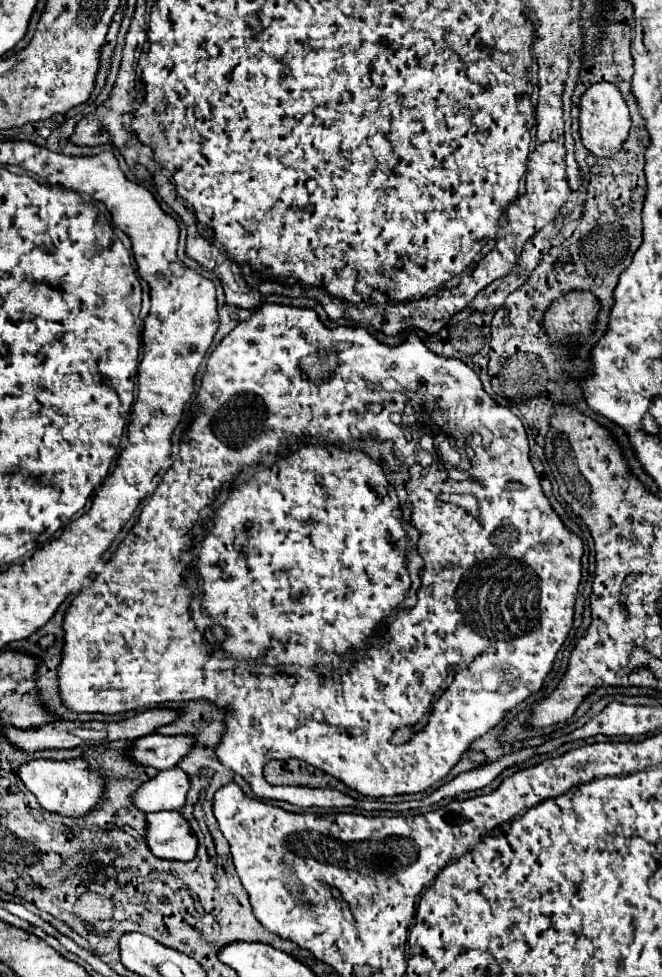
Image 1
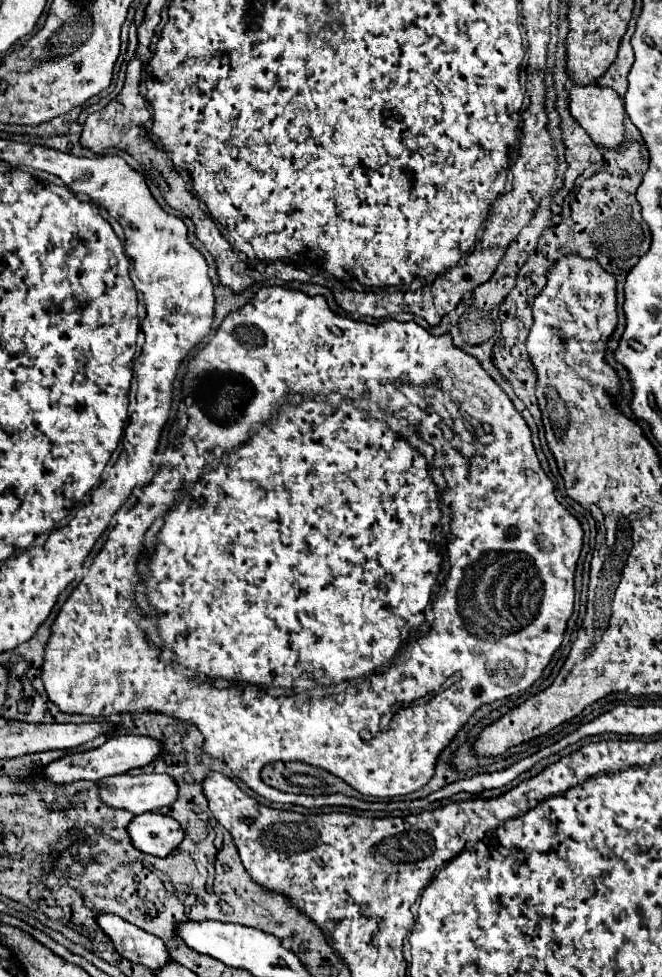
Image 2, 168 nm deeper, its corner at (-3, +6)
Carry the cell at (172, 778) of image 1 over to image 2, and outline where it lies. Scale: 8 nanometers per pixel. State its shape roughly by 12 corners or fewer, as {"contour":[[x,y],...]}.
{"contour":[[109,776],[99,798],[139,816],[173,804],[169,776]]}

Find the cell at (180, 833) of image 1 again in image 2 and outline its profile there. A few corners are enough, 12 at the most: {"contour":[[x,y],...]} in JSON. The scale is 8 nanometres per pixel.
{"contour":[[159,812],[135,816],[127,834],[159,858],[183,840],[181,826]]}

